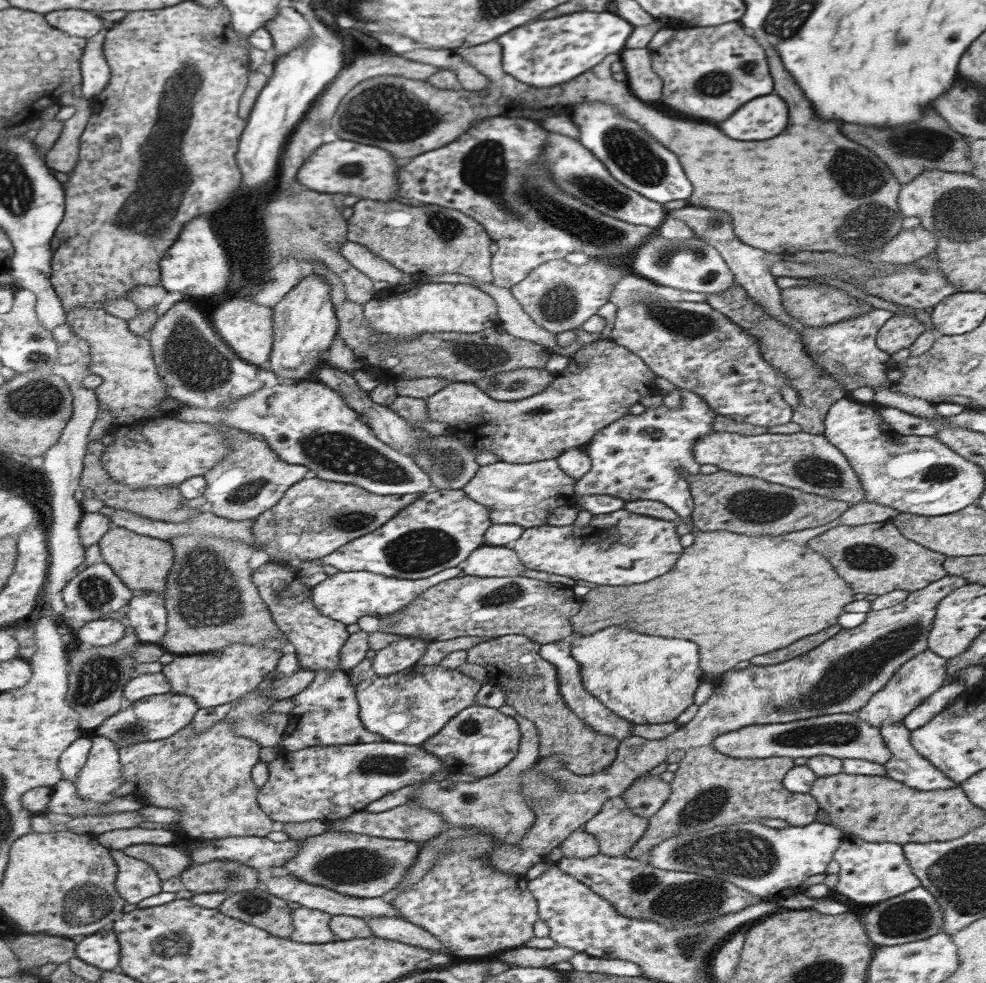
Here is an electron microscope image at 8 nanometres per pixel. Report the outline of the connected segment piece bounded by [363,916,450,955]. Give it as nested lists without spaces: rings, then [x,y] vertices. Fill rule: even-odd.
[[[376,916],[375,918],[363,918],[373,935],[379,938],[387,938],[397,942],[410,943],[411,946],[426,947],[427,950],[448,954],[450,950],[440,943],[439,939],[431,936],[429,932],[420,926],[410,923],[403,918],[392,916]]]

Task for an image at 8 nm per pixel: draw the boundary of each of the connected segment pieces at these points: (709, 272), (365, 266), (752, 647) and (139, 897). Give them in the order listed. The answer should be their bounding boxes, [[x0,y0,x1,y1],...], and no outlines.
[[629,234,735,295],[341,242,411,286],[570,501,897,681],[113,850,162,904]]

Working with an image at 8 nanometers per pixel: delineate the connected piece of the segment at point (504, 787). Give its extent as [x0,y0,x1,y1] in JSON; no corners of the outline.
[405,715,538,845]

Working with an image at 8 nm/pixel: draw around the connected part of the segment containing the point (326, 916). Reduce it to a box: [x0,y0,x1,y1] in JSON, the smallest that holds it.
[289,906,336,944]

